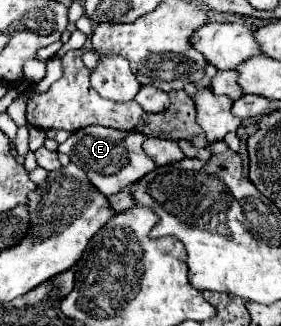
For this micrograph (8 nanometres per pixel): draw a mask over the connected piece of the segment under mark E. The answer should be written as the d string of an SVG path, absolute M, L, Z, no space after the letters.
M92 124L88 128L76 130L66 142L62 142L58 146L58 152L66 154L76 166L80 166L88 174L88 180L104 196L110 196L110 194L120 192L124 186L134 184L144 174L148 174L150 170L156 168L152 158L142 148L142 144L146 140L148 140L148 136L142 134L142 132L116 130L116 128L106 128L106 126Z

